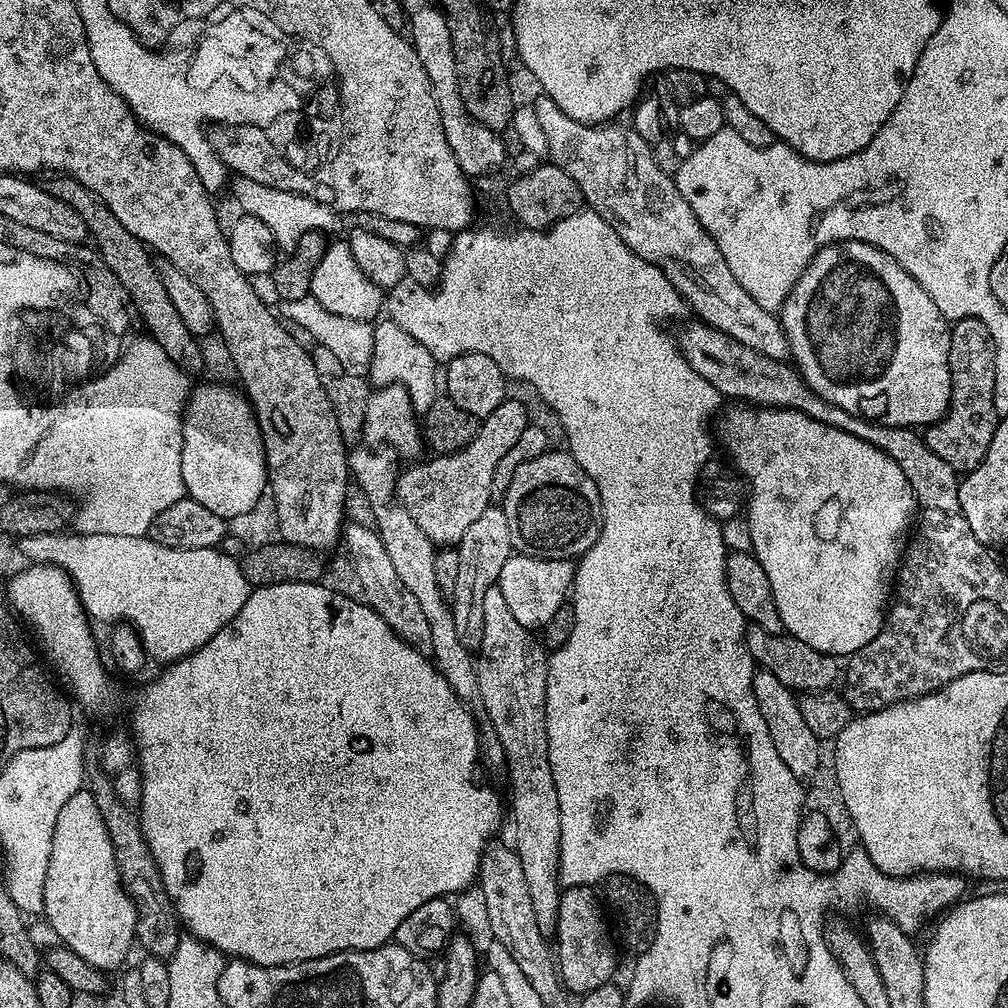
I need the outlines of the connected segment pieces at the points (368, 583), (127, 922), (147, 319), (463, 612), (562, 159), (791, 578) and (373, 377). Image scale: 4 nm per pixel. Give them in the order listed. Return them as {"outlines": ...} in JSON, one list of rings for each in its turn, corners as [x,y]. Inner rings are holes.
{"outlines":[[[[345,523],[342,529],[342,549],[352,563],[352,572],[356,575],[356,584],[360,587],[359,595],[363,603],[368,604],[378,613],[407,644],[419,650],[431,649],[430,624],[426,622],[426,614],[422,614],[422,606],[418,606],[418,598],[406,590],[402,578],[394,571],[394,562],[390,554],[386,554],[386,546],[382,546],[382,538],[375,527],[364,524]]],[[[86,790],[76,791],[66,801],[66,806],[62,806],[58,822],[54,822],[42,916],[48,919],[63,947],[74,950],[74,954],[86,958],[90,966],[98,966],[98,970],[109,974],[115,973],[115,968],[136,944],[136,907],[120,881],[118,866],[114,862],[114,846],[110,846],[110,834],[106,834],[106,822],[102,822],[102,814],[98,814],[98,806]]],[[[52,174],[45,180],[48,181],[43,181],[43,188],[54,194],[58,202],[66,202],[66,206],[74,206],[82,222],[86,222],[86,230],[93,241],[96,239],[94,247],[102,262],[114,272],[118,281],[122,282],[131,311],[137,317],[140,315],[141,322],[148,327],[147,335],[155,344],[162,346],[162,350],[166,350],[168,357],[180,367],[181,372],[193,374],[192,372],[198,371],[204,364],[204,356],[196,345],[199,344],[197,337],[193,336],[190,330],[186,330],[186,322],[182,322],[178,310],[174,310],[174,302],[170,302],[170,294],[166,294],[161,269],[158,264],[156,268],[155,262],[152,261],[153,253],[141,240],[134,238],[134,234],[126,230],[126,226],[122,226],[122,222],[118,222],[114,214],[110,214],[108,207],[90,190],[86,190],[86,186],[82,186],[82,182],[63,174]]],[[[489,506],[482,510],[482,514],[478,514],[478,519],[470,522],[470,530],[462,534],[456,552],[459,561],[458,578],[450,595],[454,630],[458,630],[462,646],[476,650],[482,642],[482,597],[486,590],[499,581],[502,566],[506,566],[508,559],[514,555],[510,542],[510,525],[506,523],[503,507]]],[[[537,95],[532,109],[538,114],[538,123],[542,125],[542,131],[546,133],[546,146],[548,147],[547,159],[557,164],[574,182],[578,182],[578,190],[582,190],[585,205],[591,211],[598,213],[603,220],[618,234],[618,238],[638,258],[658,266],[666,274],[666,278],[678,290],[685,305],[697,312],[699,319],[711,328],[722,330],[730,334],[730,338],[738,338],[742,346],[750,346],[750,350],[758,350],[758,354],[766,354],[766,358],[787,361],[792,355],[790,342],[786,338],[784,328],[779,319],[773,313],[762,310],[746,290],[730,274],[730,266],[726,266],[726,258],[718,250],[714,238],[698,222],[694,210],[680,193],[675,179],[664,173],[662,165],[656,161],[653,145],[647,144],[631,126],[620,125],[620,122],[608,122],[603,126],[595,124],[583,124],[570,114],[558,110],[558,102],[554,102],[548,96]]],[[[732,406],[728,412],[728,417],[720,424],[720,440],[724,443],[724,448],[728,451],[727,459],[730,461],[731,467],[746,481],[746,517],[750,526],[751,537],[751,553],[756,557],[757,562],[762,566],[762,570],[766,570],[766,578],[770,578],[770,590],[774,590],[774,602],[778,614],[784,623],[784,632],[789,636],[798,638],[802,642],[806,642],[806,646],[814,646],[814,650],[822,650],[826,654],[837,658],[847,658],[853,652],[862,650],[862,646],[866,646],[866,642],[870,642],[877,634],[880,633],[880,627],[884,624],[886,615],[886,600],[884,604],[884,588],[891,589],[894,584],[894,577],[897,575],[902,559],[901,553],[905,551],[906,541],[910,536],[910,529],[914,524],[914,517],[918,512],[916,496],[912,492],[910,482],[906,482],[906,474],[902,474],[902,466],[898,466],[898,462],[894,462],[894,458],[890,458],[882,450],[878,450],[878,446],[870,446],[870,442],[862,442],[862,438],[854,438],[854,434],[838,430],[834,426],[826,426],[826,422],[818,422],[814,418],[810,418],[806,414],[802,414],[793,408],[761,408],[759,406]]],[[[390,319],[379,321],[374,326],[373,336],[373,354],[368,373],[369,381],[375,387],[400,384],[410,394],[412,405],[417,413],[422,414],[428,410],[433,405],[440,390],[438,361],[434,359],[426,346],[415,341],[410,334],[407,334],[406,330]]]]}

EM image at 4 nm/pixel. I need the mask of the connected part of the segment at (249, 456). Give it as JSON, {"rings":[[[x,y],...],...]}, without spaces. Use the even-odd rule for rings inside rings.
{"rings":[[[200,384],[191,389],[184,405],[182,422],[182,482],[187,499],[206,506],[227,522],[238,514],[246,514],[265,495],[269,487],[268,463],[264,461],[264,443],[256,412],[243,391],[224,384]]]}

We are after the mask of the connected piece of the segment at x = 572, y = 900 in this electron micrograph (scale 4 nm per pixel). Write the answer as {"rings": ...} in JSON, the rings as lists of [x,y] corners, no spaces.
{"rings":[[[587,884],[565,887],[560,893],[554,933],[554,959],[561,984],[569,993],[583,994],[598,990],[598,986],[609,983],[616,972],[615,947],[617,948],[617,945],[614,943],[614,936],[597,889]]]}

